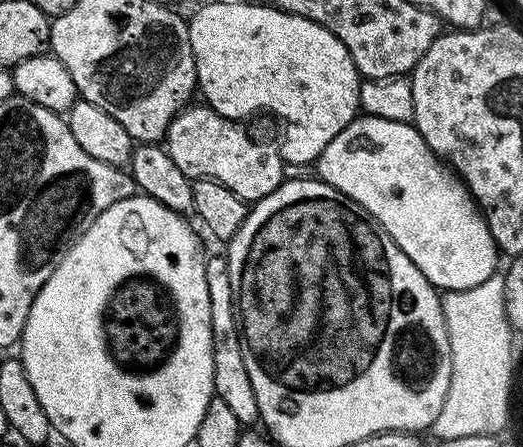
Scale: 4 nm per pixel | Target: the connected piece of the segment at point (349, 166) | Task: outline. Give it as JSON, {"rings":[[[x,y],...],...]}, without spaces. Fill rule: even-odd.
{"rings":[[[383,117],[354,118],[318,157],[317,176],[369,213],[439,291],[484,283],[498,266],[500,250],[462,178],[424,143],[413,124]]]}

